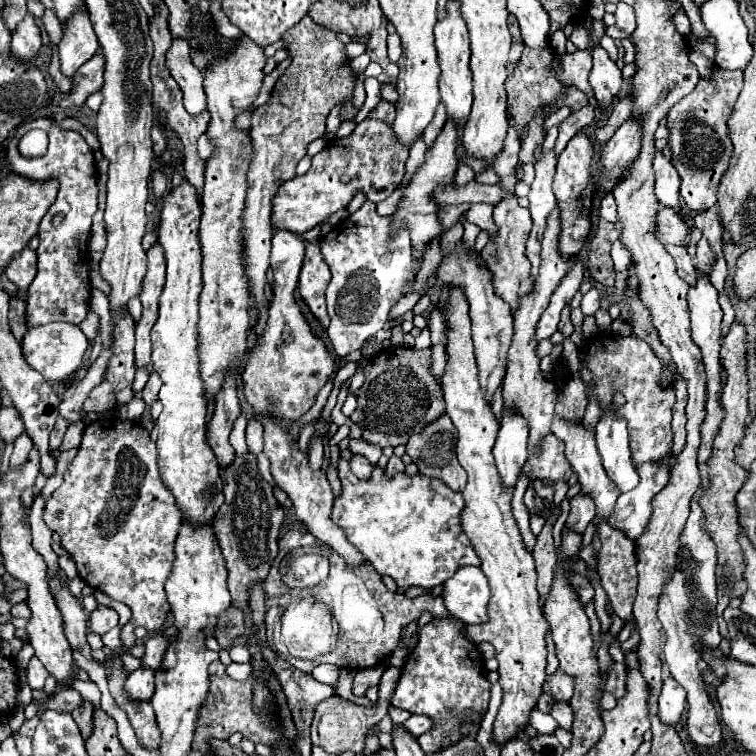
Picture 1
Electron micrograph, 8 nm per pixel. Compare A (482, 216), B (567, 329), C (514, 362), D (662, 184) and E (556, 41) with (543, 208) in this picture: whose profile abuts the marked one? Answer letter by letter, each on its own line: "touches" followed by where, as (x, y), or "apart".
A: apart
B: apart
C: touches (540, 244)
D: apart
E: apart

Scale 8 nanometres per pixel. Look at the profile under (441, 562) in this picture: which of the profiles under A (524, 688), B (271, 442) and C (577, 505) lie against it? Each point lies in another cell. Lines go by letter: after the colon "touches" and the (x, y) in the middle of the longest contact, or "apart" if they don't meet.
A: touches (464, 530)
B: touches (344, 532)
C: apart

